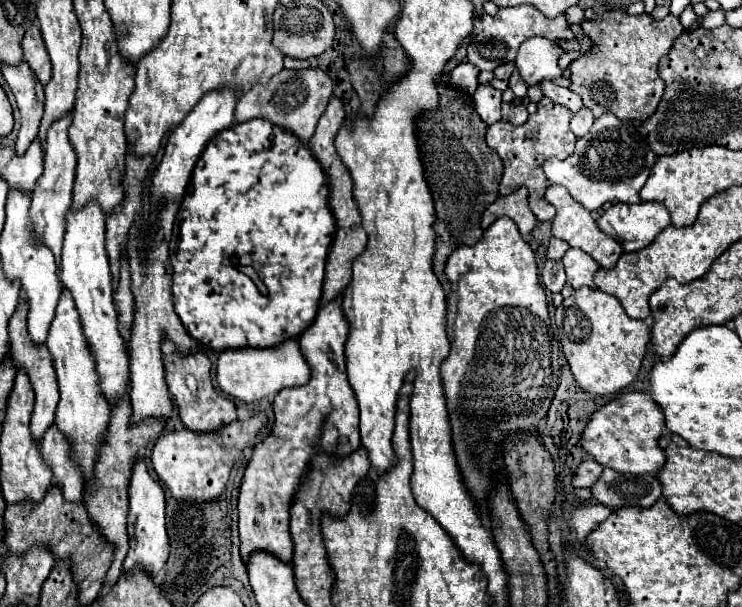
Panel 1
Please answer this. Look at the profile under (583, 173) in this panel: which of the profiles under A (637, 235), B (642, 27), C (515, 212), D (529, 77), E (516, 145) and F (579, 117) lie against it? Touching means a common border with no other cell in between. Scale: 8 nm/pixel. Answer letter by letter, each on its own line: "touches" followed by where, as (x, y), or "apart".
A: touches (622, 202)
B: touches (615, 115)
C: apart
D: apart
E: touches (558, 159)
F: touches (588, 130)

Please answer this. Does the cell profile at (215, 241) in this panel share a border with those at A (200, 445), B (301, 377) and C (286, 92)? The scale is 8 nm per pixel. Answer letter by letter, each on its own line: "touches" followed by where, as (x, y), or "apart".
A: apart
B: touches (258, 347)
C: touches (274, 125)

